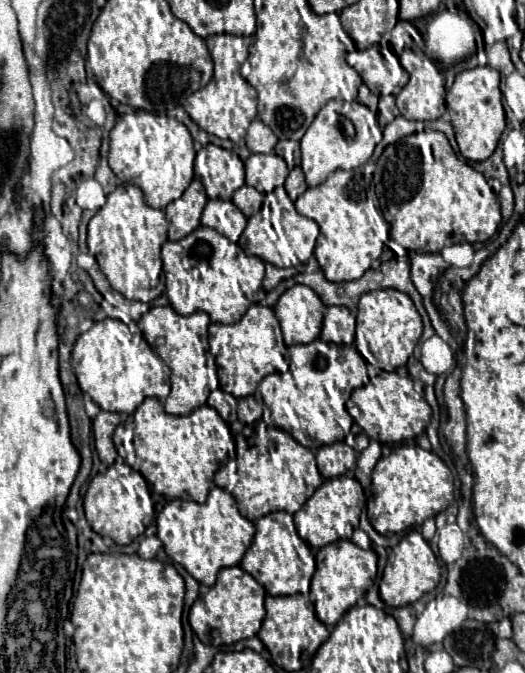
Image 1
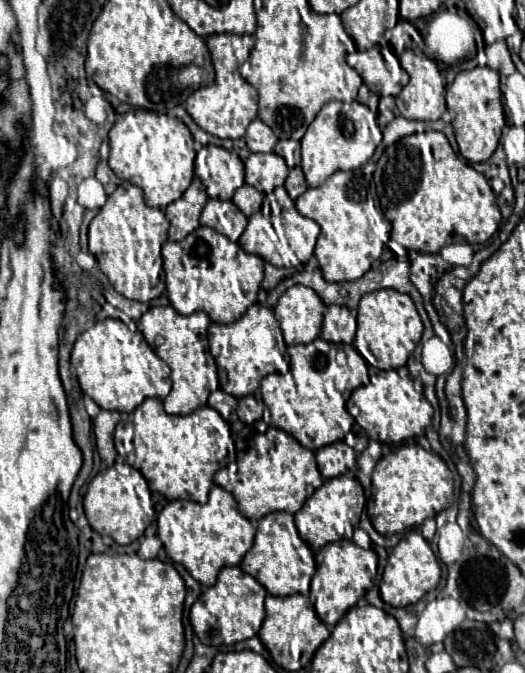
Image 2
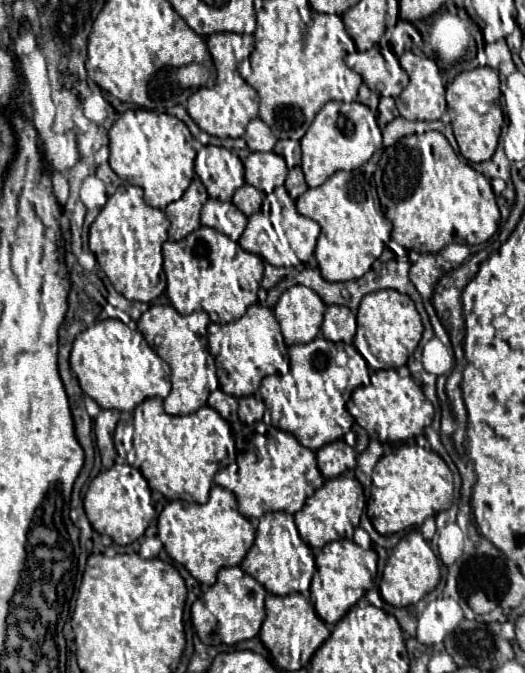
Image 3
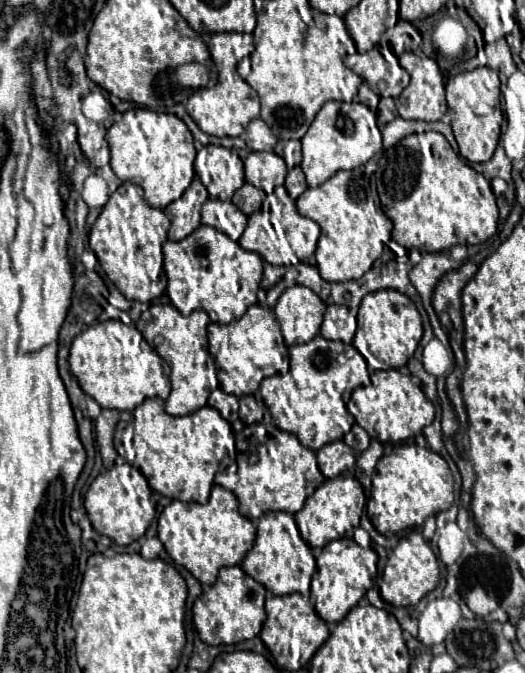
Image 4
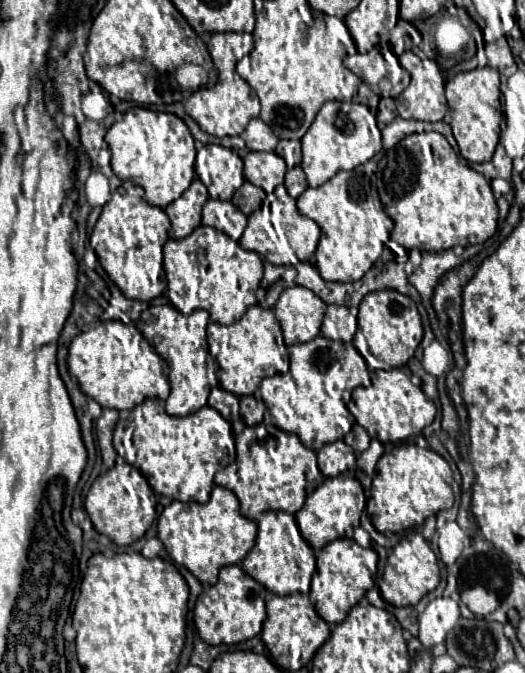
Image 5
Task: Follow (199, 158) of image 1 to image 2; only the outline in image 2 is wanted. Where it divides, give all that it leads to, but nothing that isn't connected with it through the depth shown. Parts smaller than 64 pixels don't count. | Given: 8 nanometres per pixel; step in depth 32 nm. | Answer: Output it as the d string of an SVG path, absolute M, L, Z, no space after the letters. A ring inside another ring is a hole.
M212 144L204 146L196 153L194 174L206 186L208 196L218 198L218 200L232 200L234 192L244 184L244 164L238 158L238 154L220 146L212 146Z

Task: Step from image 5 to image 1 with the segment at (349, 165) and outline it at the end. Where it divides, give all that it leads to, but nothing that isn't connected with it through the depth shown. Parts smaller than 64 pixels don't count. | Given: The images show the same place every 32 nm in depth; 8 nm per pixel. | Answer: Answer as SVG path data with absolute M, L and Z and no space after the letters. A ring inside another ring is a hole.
M330 100L314 118L300 140L302 170L308 186L322 184L336 170L354 170L366 164L377 144L382 140L382 129L377 114L358 102Z

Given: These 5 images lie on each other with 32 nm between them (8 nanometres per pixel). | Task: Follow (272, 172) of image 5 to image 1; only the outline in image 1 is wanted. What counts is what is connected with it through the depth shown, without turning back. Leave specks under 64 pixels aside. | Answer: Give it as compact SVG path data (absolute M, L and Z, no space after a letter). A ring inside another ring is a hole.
M250 154L246 164L246 184L256 188L260 194L270 194L274 188L282 186L288 168L284 158L276 154Z

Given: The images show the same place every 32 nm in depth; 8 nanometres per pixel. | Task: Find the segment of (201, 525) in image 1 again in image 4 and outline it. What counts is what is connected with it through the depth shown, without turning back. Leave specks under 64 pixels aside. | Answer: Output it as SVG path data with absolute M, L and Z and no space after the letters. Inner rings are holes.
M214 486L206 504L180 500L168 504L157 519L157 535L164 548L168 546L168 554L176 564L190 570L202 584L212 586L220 568L242 562L254 544L256 526L238 512L238 500L230 490Z

